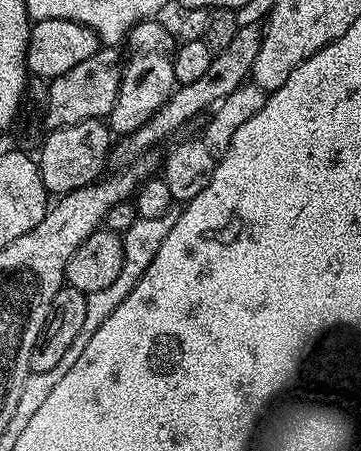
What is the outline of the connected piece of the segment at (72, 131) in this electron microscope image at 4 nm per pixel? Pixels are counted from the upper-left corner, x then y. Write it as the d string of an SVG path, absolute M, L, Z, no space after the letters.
M89 118L80 124L50 130L47 135L47 138L45 136L41 139L36 161L40 176L51 195L61 196L72 190L92 186L103 177L112 149L112 131L105 121Z

